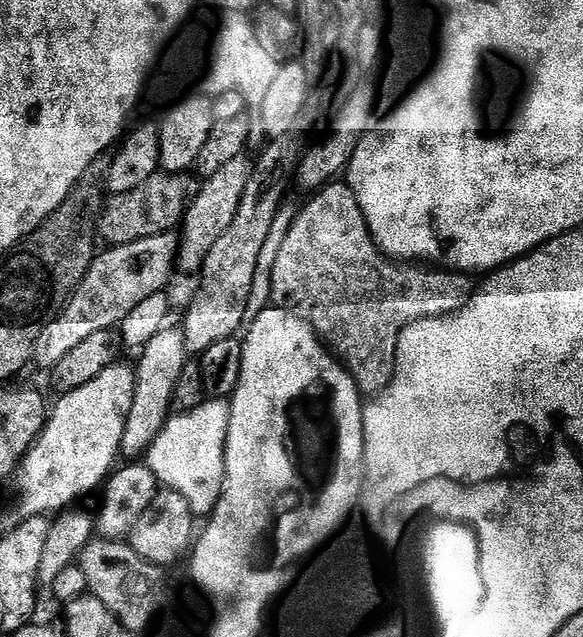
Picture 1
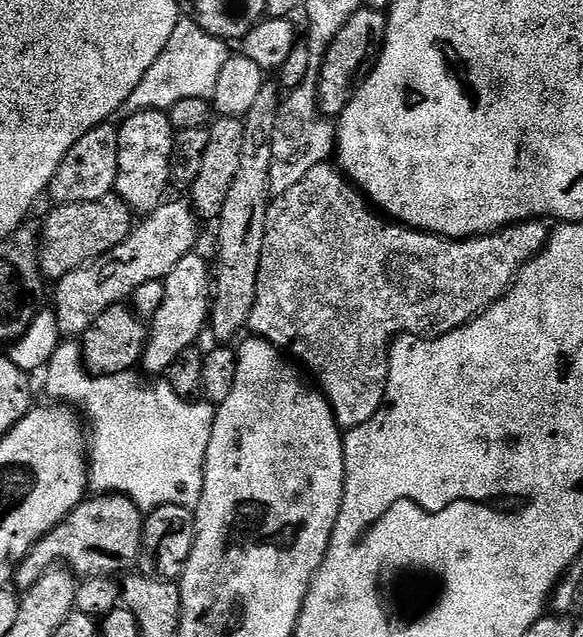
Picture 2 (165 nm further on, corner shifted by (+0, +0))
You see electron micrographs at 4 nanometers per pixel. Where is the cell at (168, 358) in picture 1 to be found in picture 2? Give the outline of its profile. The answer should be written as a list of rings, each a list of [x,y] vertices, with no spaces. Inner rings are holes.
[[[199,251],[189,252],[174,270],[163,281],[165,294],[157,312],[150,317],[148,329],[148,345],[144,351],[142,368],[152,378],[160,378],[167,373],[169,366],[178,359],[185,350],[193,347],[200,335],[205,335],[210,324],[212,298],[214,295],[214,272],[210,264],[199,256]]]

